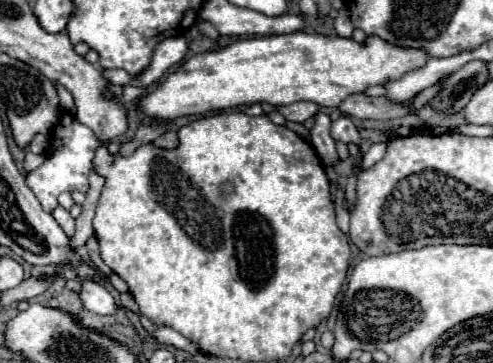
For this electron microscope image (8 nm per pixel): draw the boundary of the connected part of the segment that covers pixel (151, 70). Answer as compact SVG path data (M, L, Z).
M177 36L177 38L167 38L161 44L157 44L151 64L145 72L141 72L139 76L129 76L125 74L125 70L105 70L105 78L109 78L113 84L125 86L125 84L133 84L133 86L151 86L153 82L157 82L171 66L179 64L187 54L187 38L185 36Z

